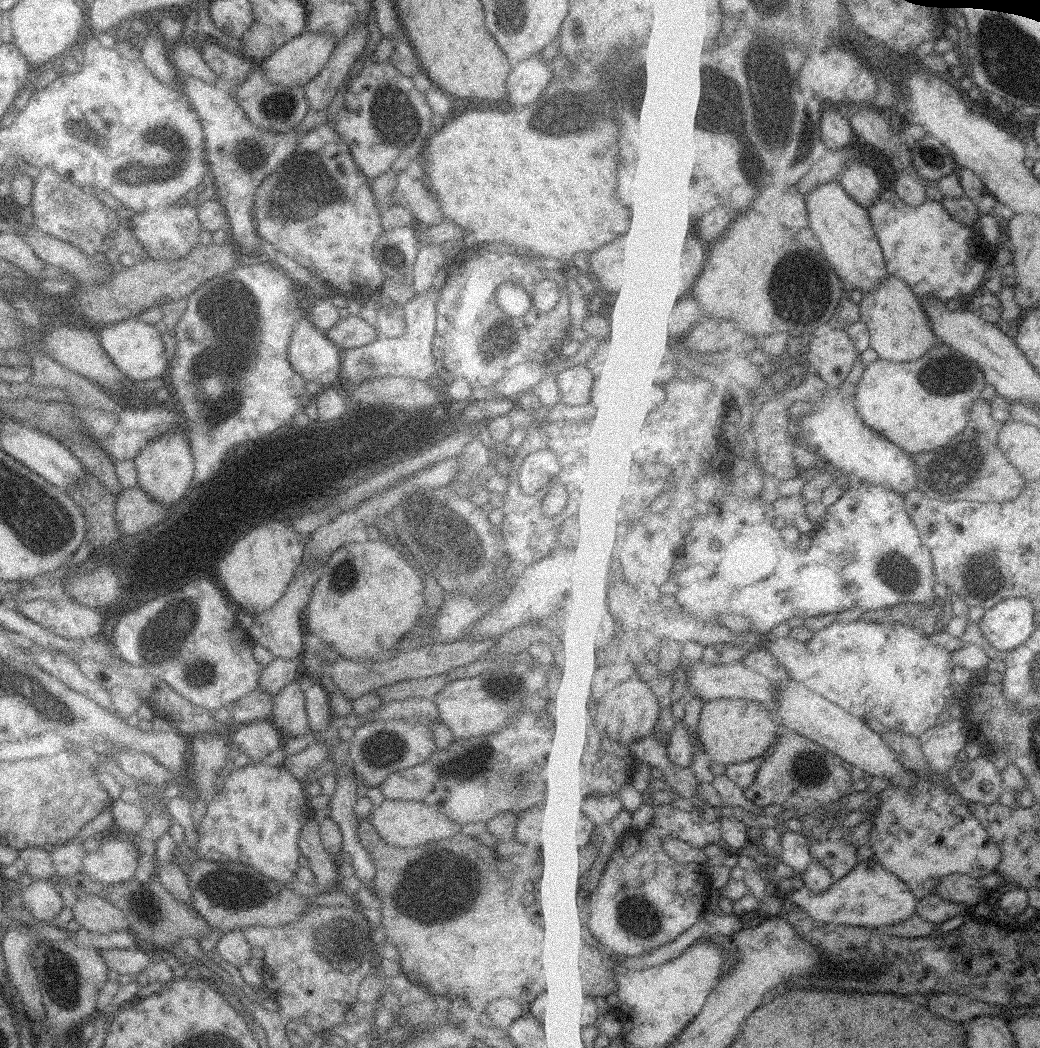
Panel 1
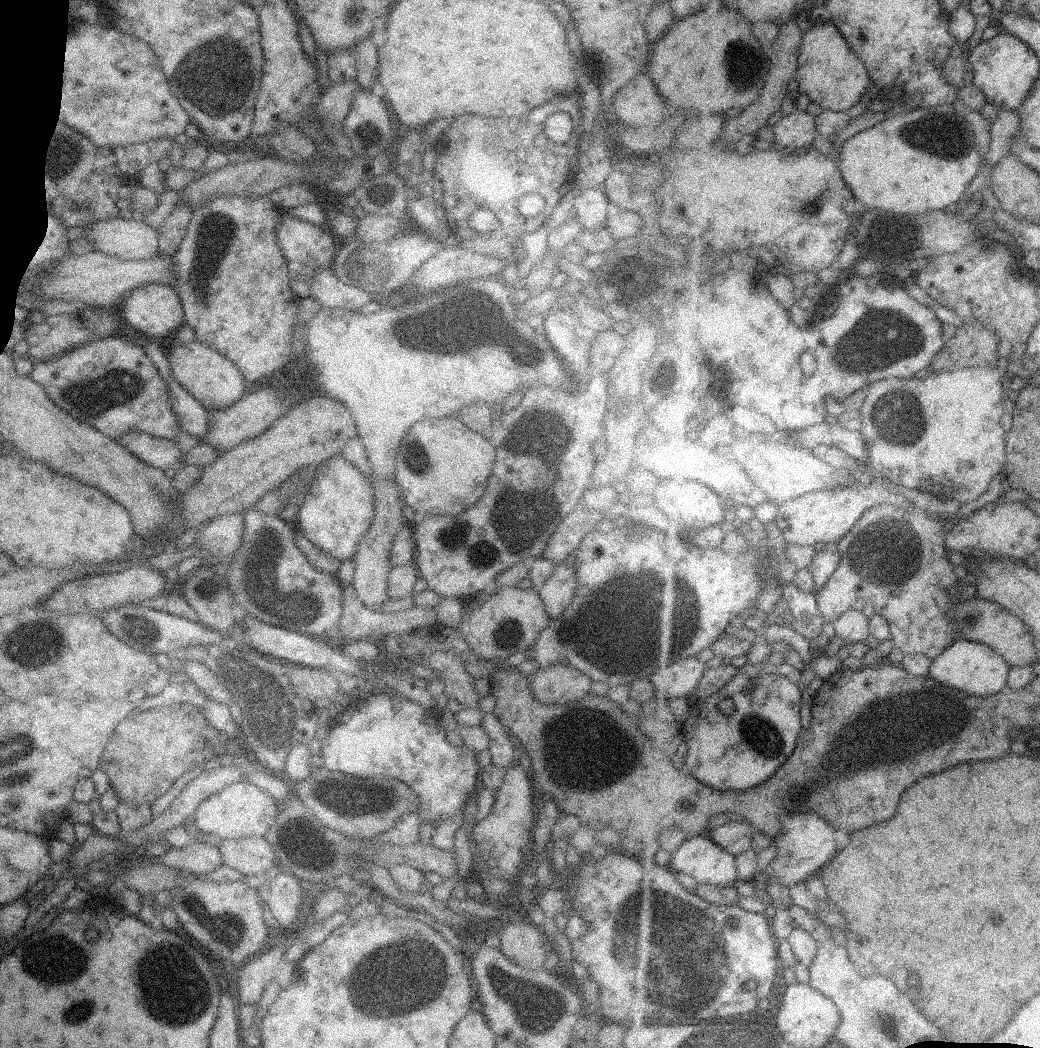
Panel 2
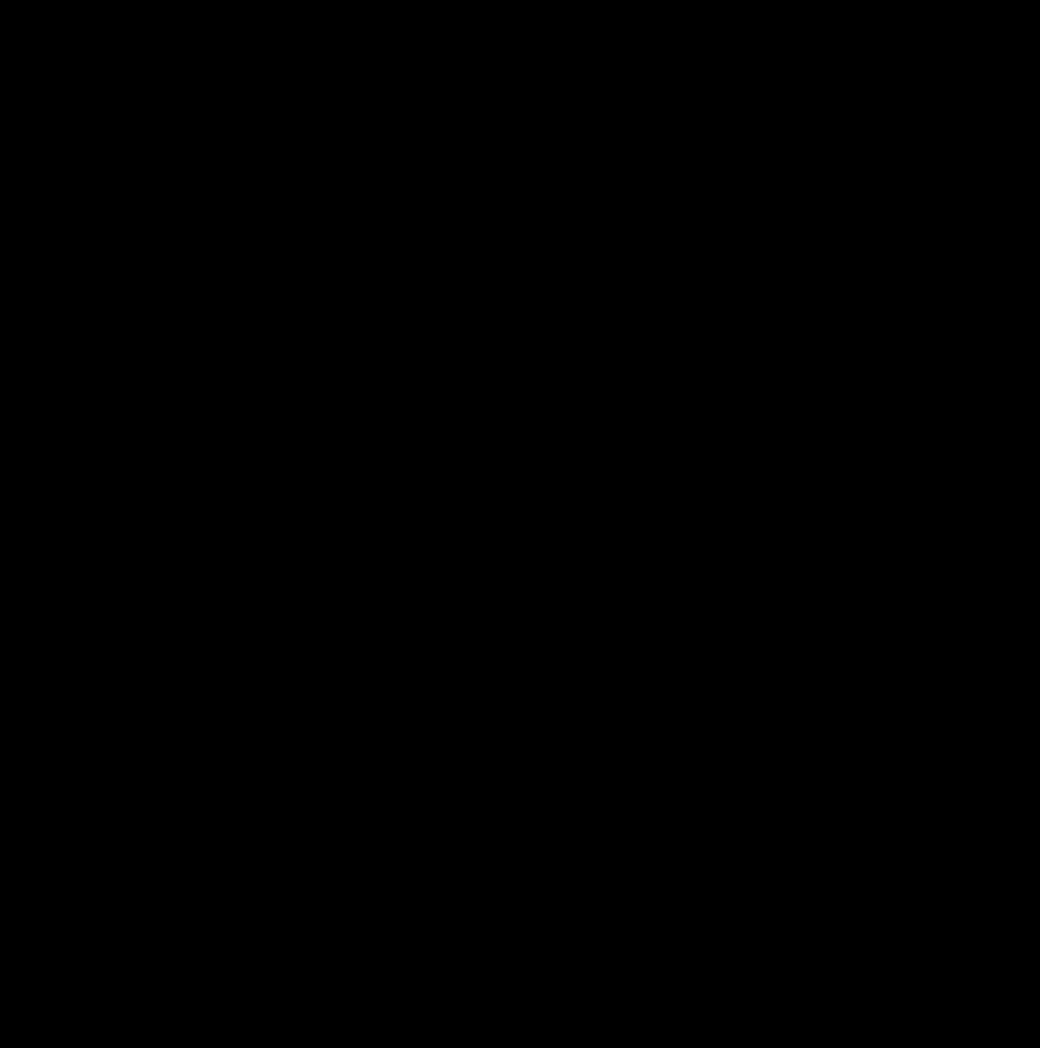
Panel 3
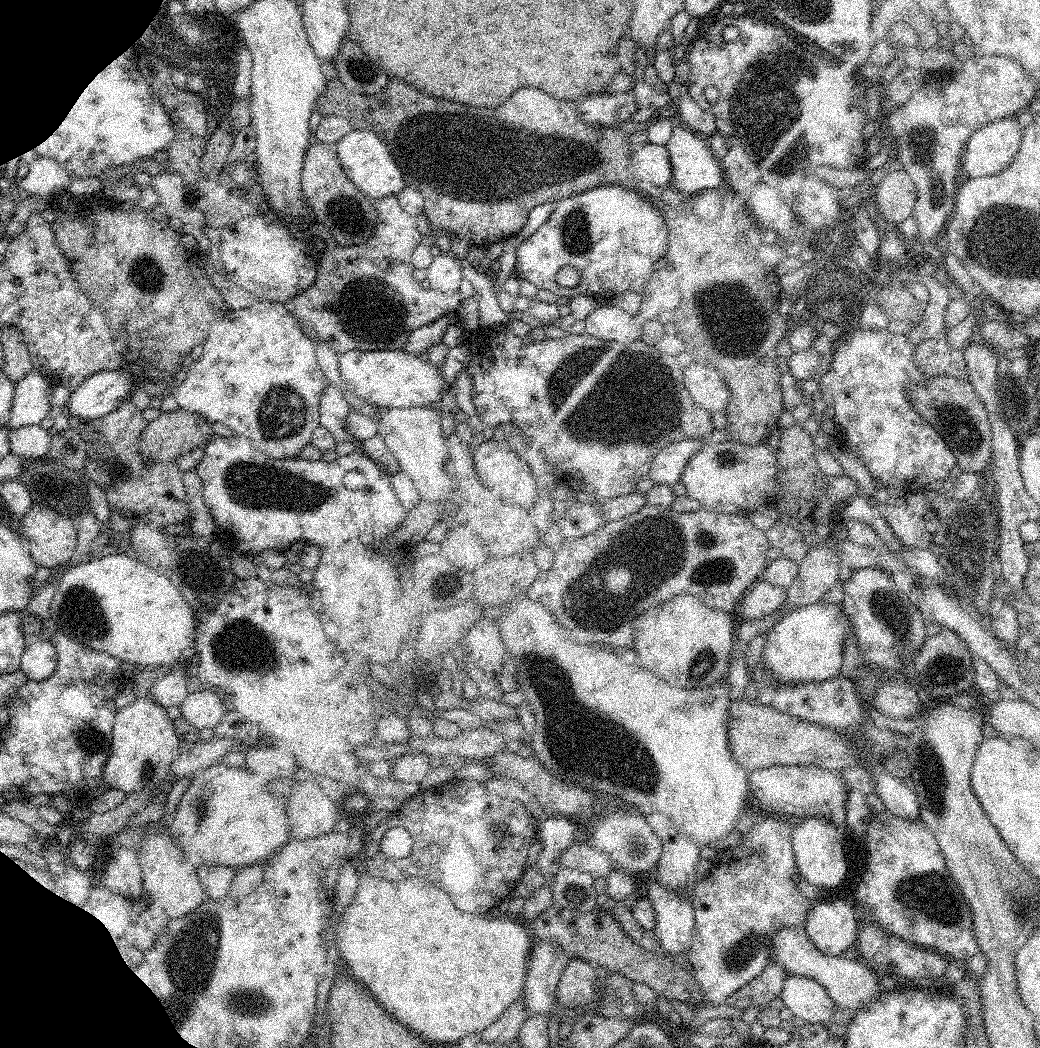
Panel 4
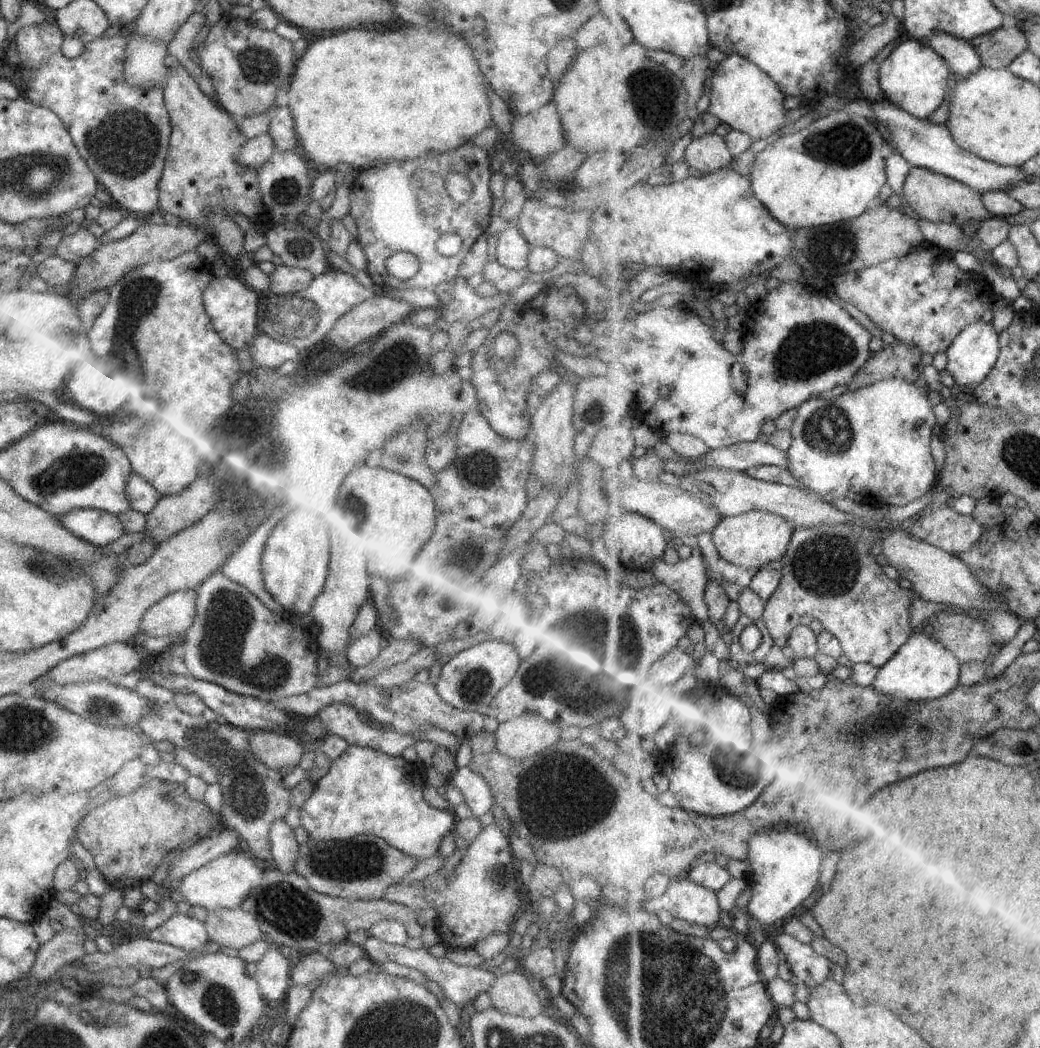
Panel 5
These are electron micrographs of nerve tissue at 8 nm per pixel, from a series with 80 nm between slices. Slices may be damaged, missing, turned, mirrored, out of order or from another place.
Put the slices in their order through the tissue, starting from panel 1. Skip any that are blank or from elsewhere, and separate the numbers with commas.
1, 5, 2, 4

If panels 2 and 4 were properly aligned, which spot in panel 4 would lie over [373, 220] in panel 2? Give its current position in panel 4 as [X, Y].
[598, 877]

